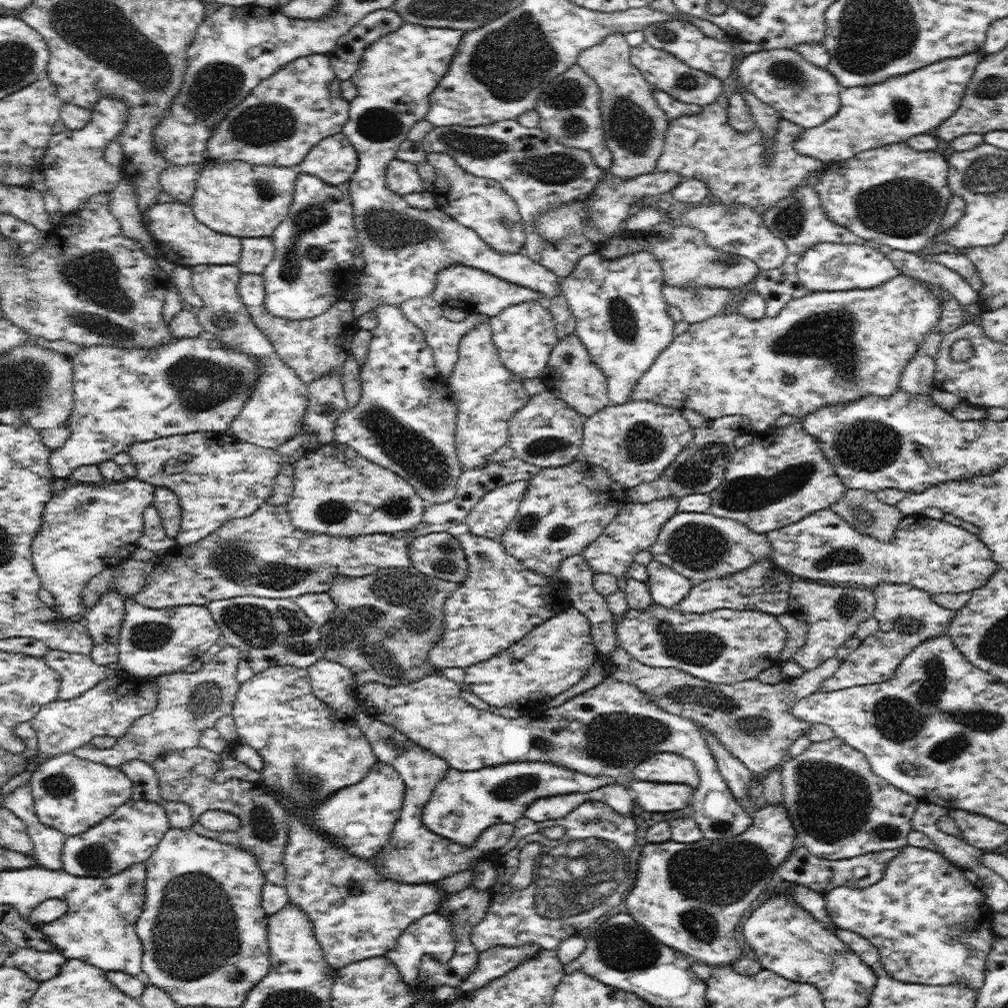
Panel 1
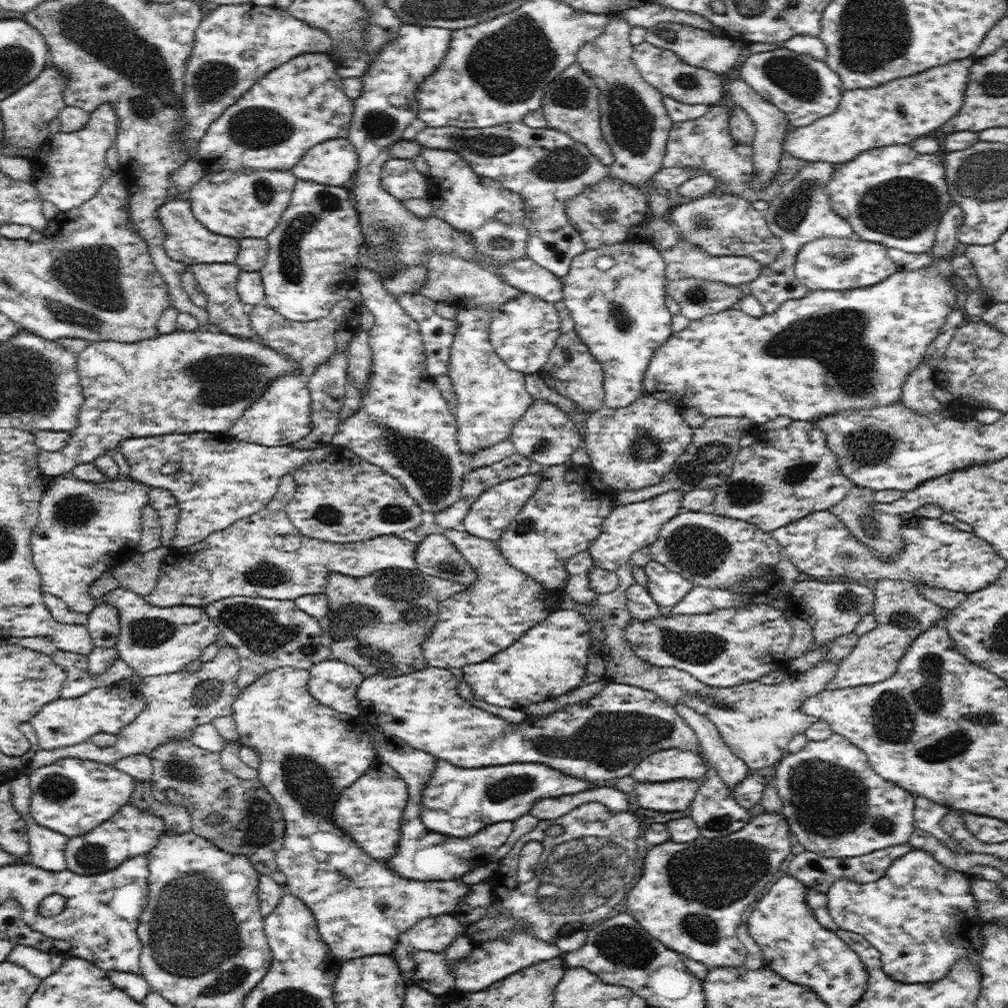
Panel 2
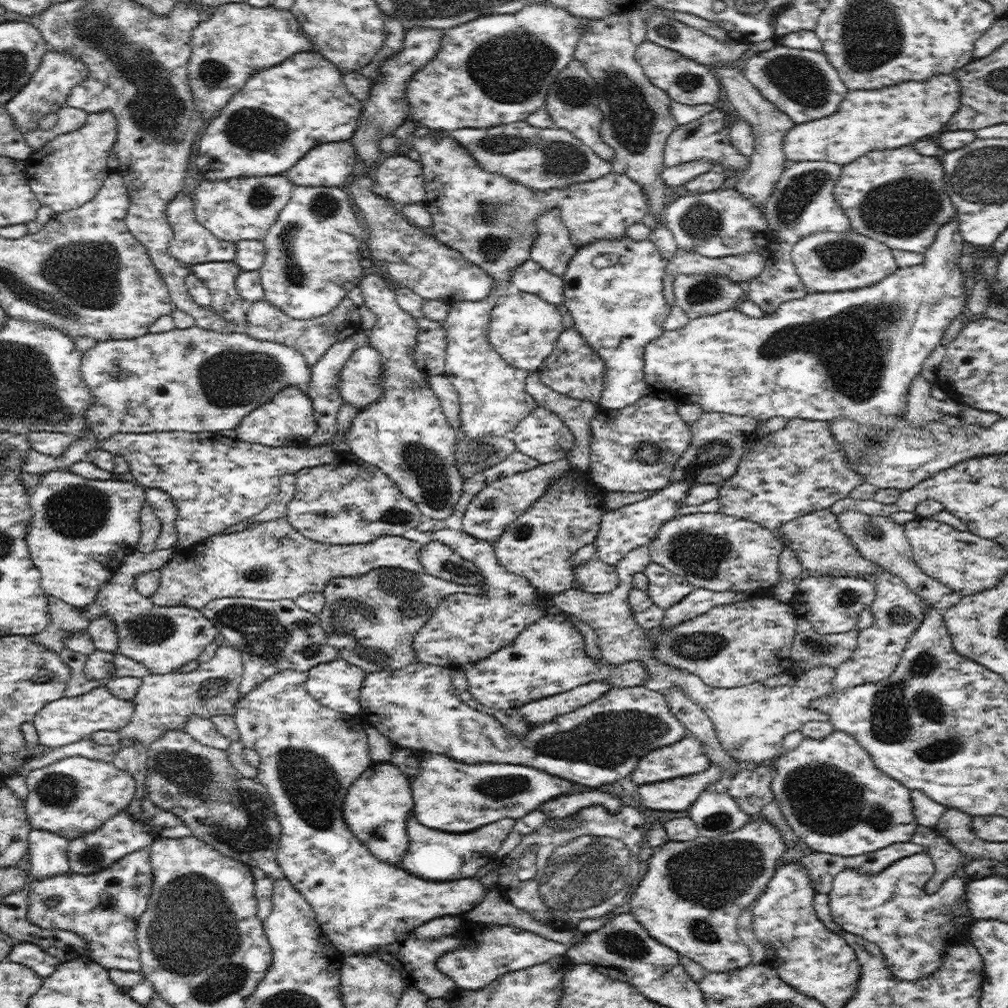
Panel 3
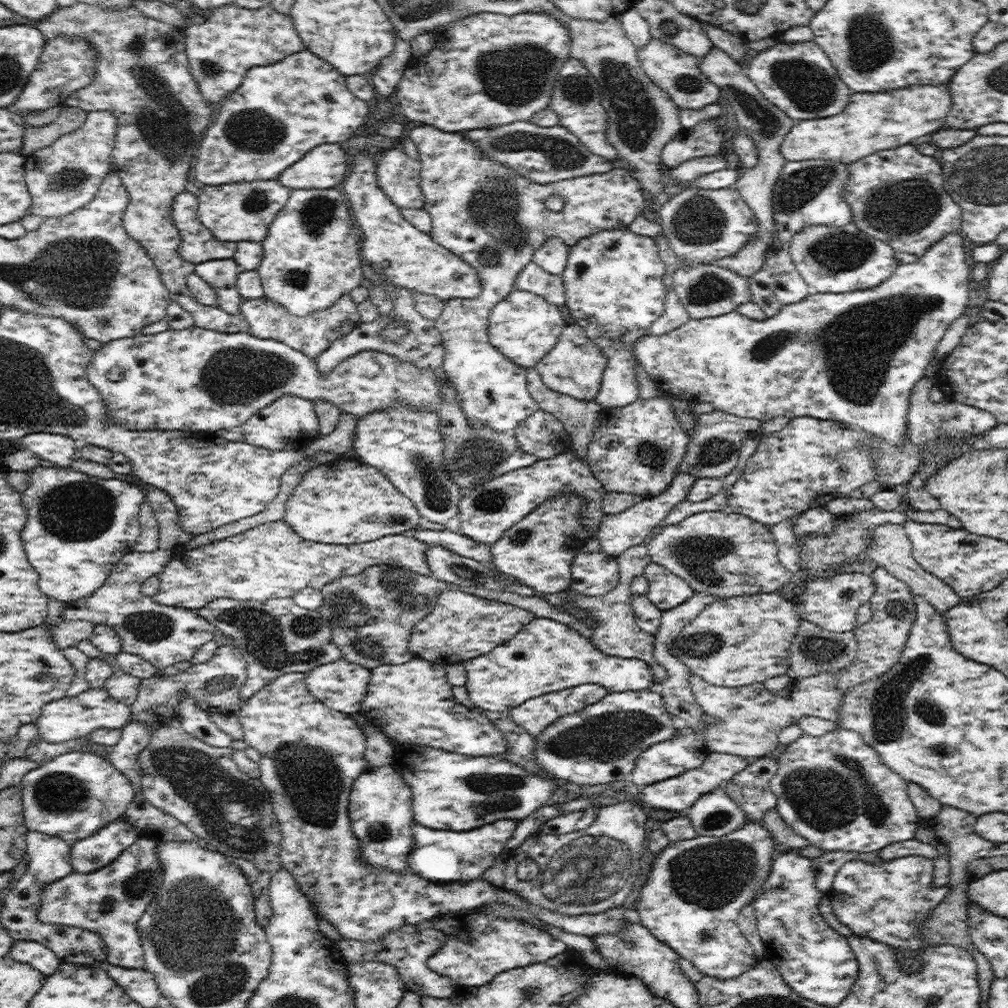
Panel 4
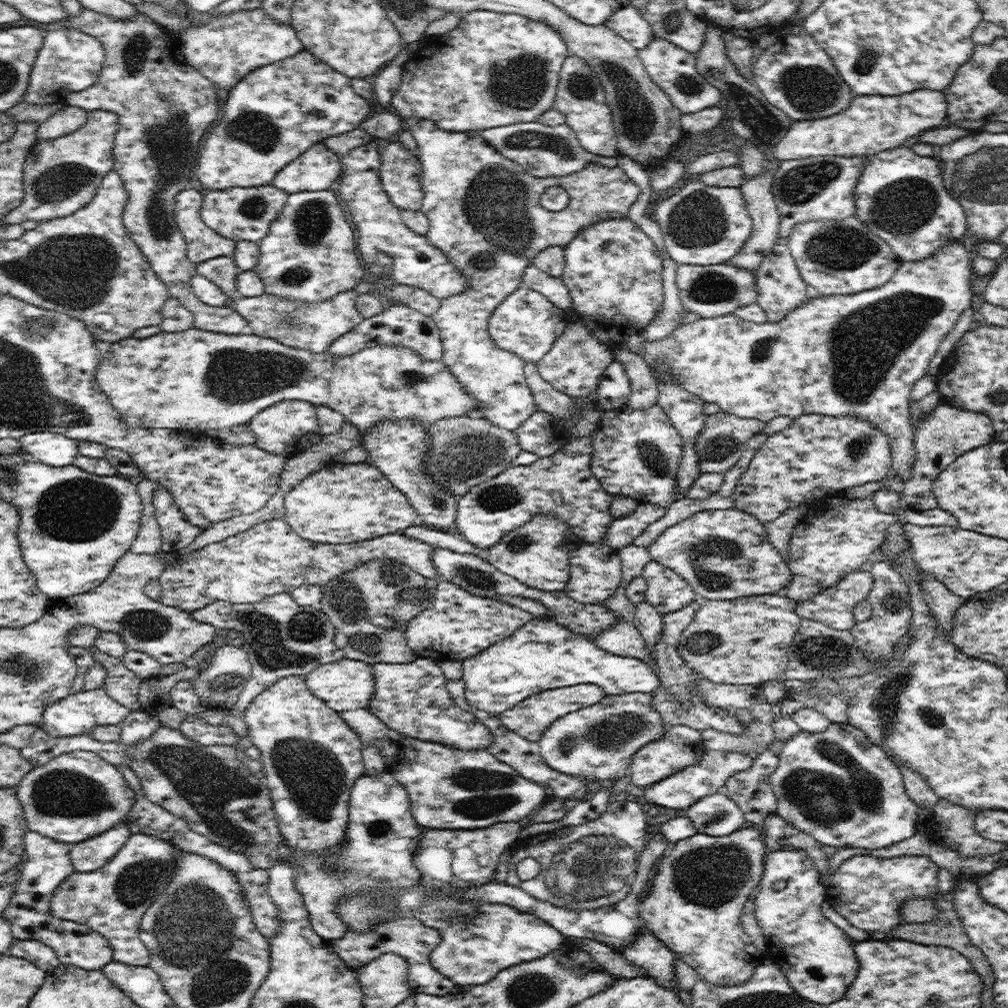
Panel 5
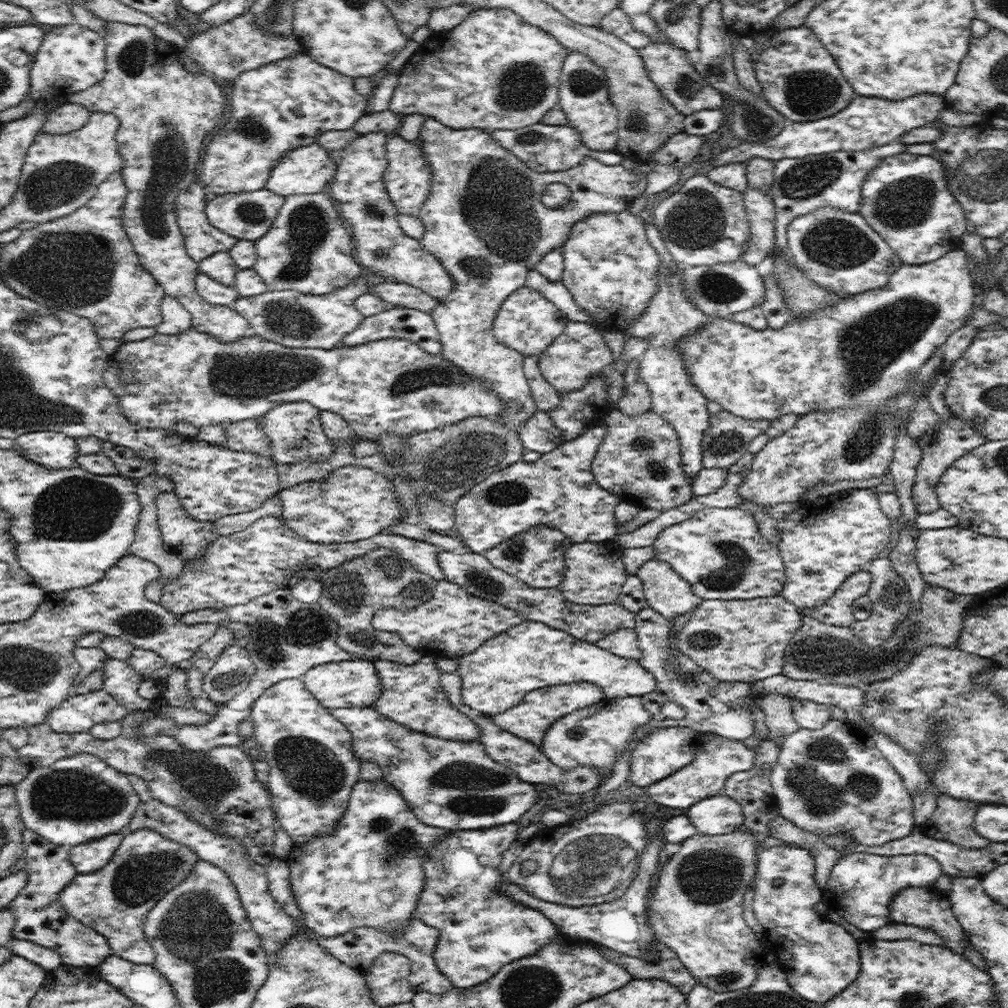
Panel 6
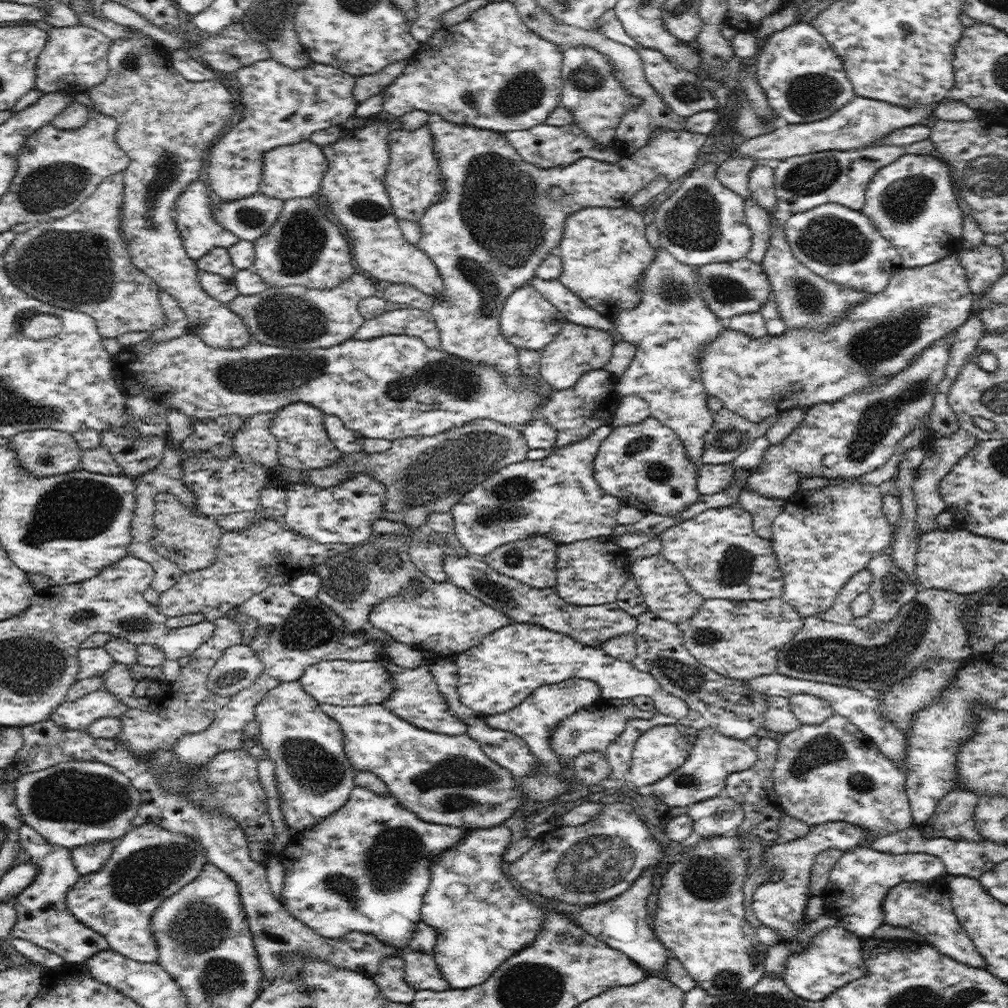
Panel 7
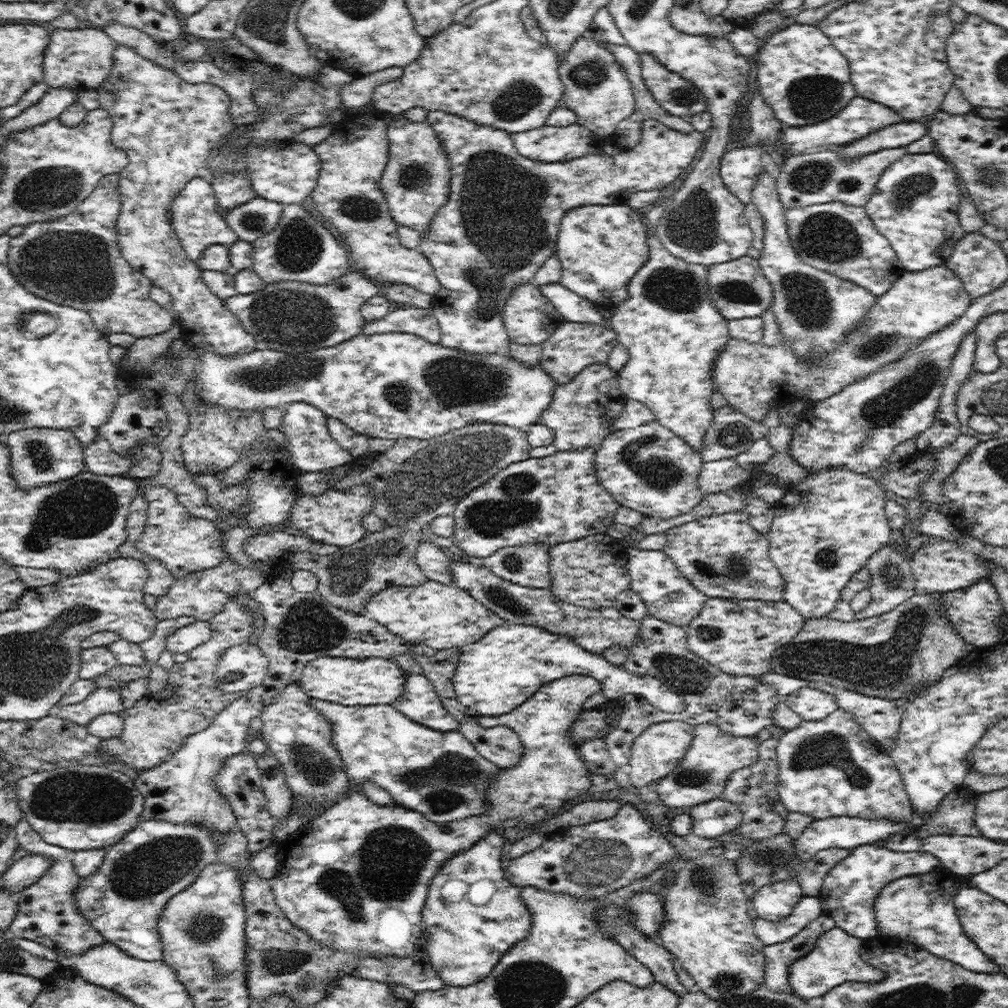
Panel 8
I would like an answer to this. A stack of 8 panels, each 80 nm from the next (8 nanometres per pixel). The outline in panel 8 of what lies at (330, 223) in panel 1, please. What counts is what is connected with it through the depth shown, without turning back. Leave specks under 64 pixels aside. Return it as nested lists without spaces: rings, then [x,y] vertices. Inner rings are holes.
[[[303,202],[285,205],[278,224],[253,244],[253,270],[265,284],[281,281],[301,281],[326,285],[353,269],[348,266],[349,254],[342,240],[338,240],[306,208]]]

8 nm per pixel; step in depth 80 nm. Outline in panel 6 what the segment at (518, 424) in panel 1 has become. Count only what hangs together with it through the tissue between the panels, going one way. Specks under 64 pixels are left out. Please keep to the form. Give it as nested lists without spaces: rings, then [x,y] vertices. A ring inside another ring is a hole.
[[[537,411],[516,430],[518,439],[528,450],[546,454],[563,443],[563,430],[560,430],[547,411]]]

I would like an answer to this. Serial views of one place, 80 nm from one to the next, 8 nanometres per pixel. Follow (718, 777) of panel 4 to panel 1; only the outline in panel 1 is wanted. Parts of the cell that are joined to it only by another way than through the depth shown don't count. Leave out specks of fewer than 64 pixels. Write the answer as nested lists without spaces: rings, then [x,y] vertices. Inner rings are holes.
[[[632,779],[630,791],[638,804],[648,812],[678,811],[686,806],[694,789],[687,784],[677,782],[650,782]]]

